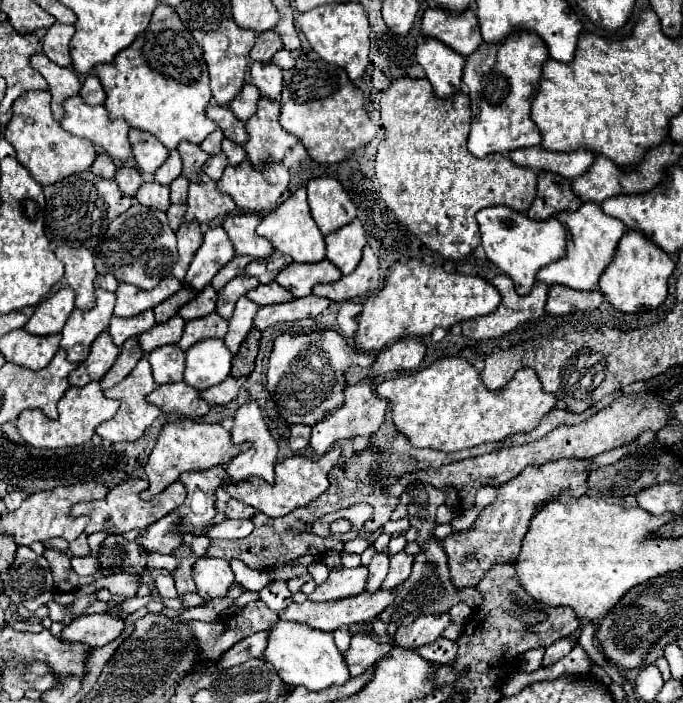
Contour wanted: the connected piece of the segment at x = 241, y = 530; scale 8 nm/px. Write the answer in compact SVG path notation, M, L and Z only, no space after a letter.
M222 520L220 524L208 526L204 530L204 536L208 538L222 538L222 540L238 540L246 538L252 532L252 522L250 520Z

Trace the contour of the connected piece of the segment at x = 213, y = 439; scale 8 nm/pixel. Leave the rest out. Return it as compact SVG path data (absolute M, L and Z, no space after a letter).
M176 420L168 422L156 440L156 446L146 462L146 476L150 482L150 488L146 490L148 496L146 500L152 500L158 496L166 486L178 480L182 472L190 470L208 470L210 466L224 466L228 464L234 456L240 454L240 450L246 450L250 444L234 444L230 438L230 432L222 428L222 424L204 424L204 422L194 422L194 420Z

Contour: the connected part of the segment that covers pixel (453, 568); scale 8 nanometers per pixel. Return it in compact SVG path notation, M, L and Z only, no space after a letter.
M556 460L540 466L528 466L522 470L520 476L506 482L498 488L498 496L504 496L504 502L488 504L474 526L466 532L452 534L444 540L444 552L448 554L450 562L450 578L454 586L468 588L476 586L476 582L494 566L504 560L514 560L516 554L520 554L520 544L524 534L528 532L530 520L540 510L540 506L558 500L564 490L570 488L572 496L582 496L586 492L586 480L588 480L588 468L590 460Z

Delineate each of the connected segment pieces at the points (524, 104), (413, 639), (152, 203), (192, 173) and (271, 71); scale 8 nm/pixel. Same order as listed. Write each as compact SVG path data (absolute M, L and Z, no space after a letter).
M532 32L510 34L504 42L482 42L464 64L462 80L472 100L472 126L468 134L468 150L484 158L494 152L512 152L518 148L538 146L542 142L538 126L530 118L530 100L538 90L542 64L548 58L544 40Z
M448 612L418 616L416 622L398 628L398 632L394 636L394 646L414 650L422 644L432 644L444 632L444 628L448 624L450 624L450 614Z
M144 182L140 186L140 190L136 192L136 200L142 204L142 206L148 206L148 208L158 208L158 210L168 210L170 206L170 190L168 186L162 186L158 182Z
M180 142L178 144L178 152L182 156L182 162L184 162L184 170L182 170L182 176L186 176L190 182L196 182L200 180L200 174L202 174L202 166L204 162L210 158L200 146L196 144L190 144L190 142Z
M254 62L252 68L252 84L260 90L262 96L268 96L272 100L280 100L280 90L282 90L282 68L268 62Z

